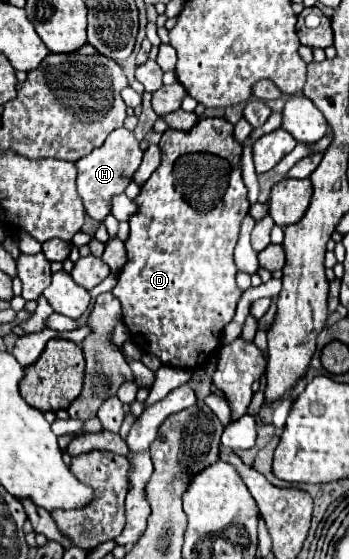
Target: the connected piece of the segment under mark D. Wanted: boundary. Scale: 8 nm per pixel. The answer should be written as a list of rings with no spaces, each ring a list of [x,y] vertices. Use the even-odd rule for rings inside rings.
[[[199,119],[199,123],[191,129],[191,131],[177,131],[177,129],[167,129],[161,137],[161,165],[159,169],[151,175],[151,179],[141,187],[141,195],[135,199],[139,205],[139,211],[129,219],[131,225],[131,237],[125,243],[127,249],[127,263],[119,273],[119,281],[113,289],[113,295],[121,301],[123,305],[123,321],[131,333],[131,341],[135,345],[139,345],[141,351],[157,355],[161,359],[163,365],[169,367],[181,367],[181,369],[197,369],[201,367],[201,363],[207,363],[207,359],[211,357],[211,351],[215,351],[221,343],[221,331],[223,327],[233,319],[235,315],[235,307],[237,301],[241,297],[241,289],[235,283],[235,261],[233,261],[233,249],[239,237],[239,229],[241,229],[241,221],[245,219],[247,211],[249,211],[249,199],[247,199],[247,187],[241,179],[241,143],[233,141],[233,125],[225,119]]]

